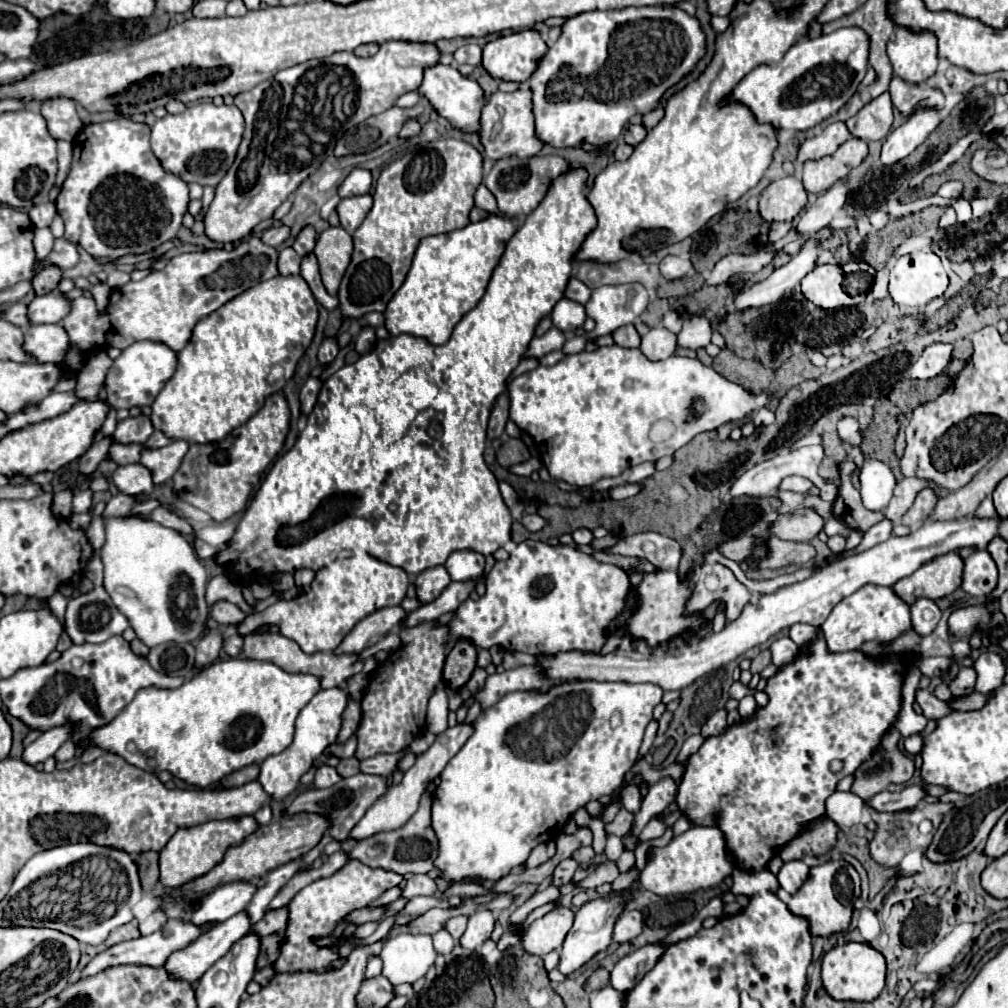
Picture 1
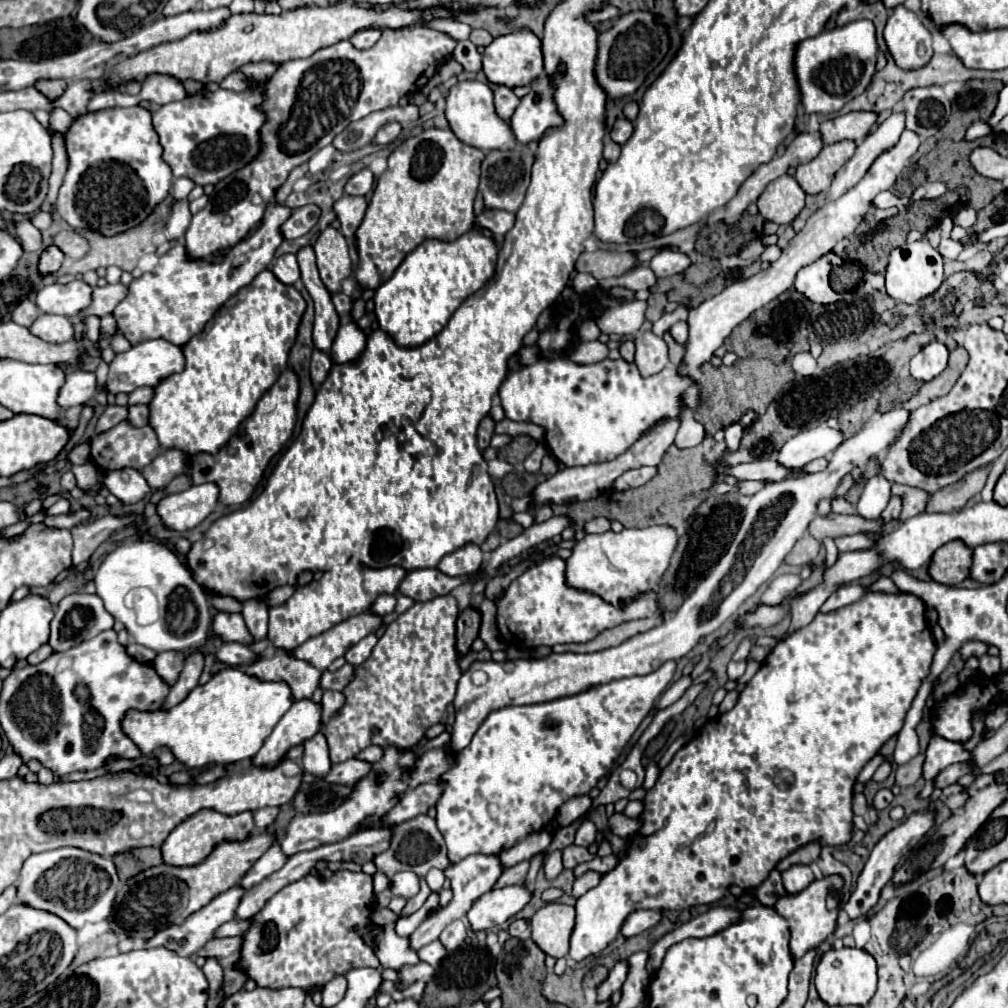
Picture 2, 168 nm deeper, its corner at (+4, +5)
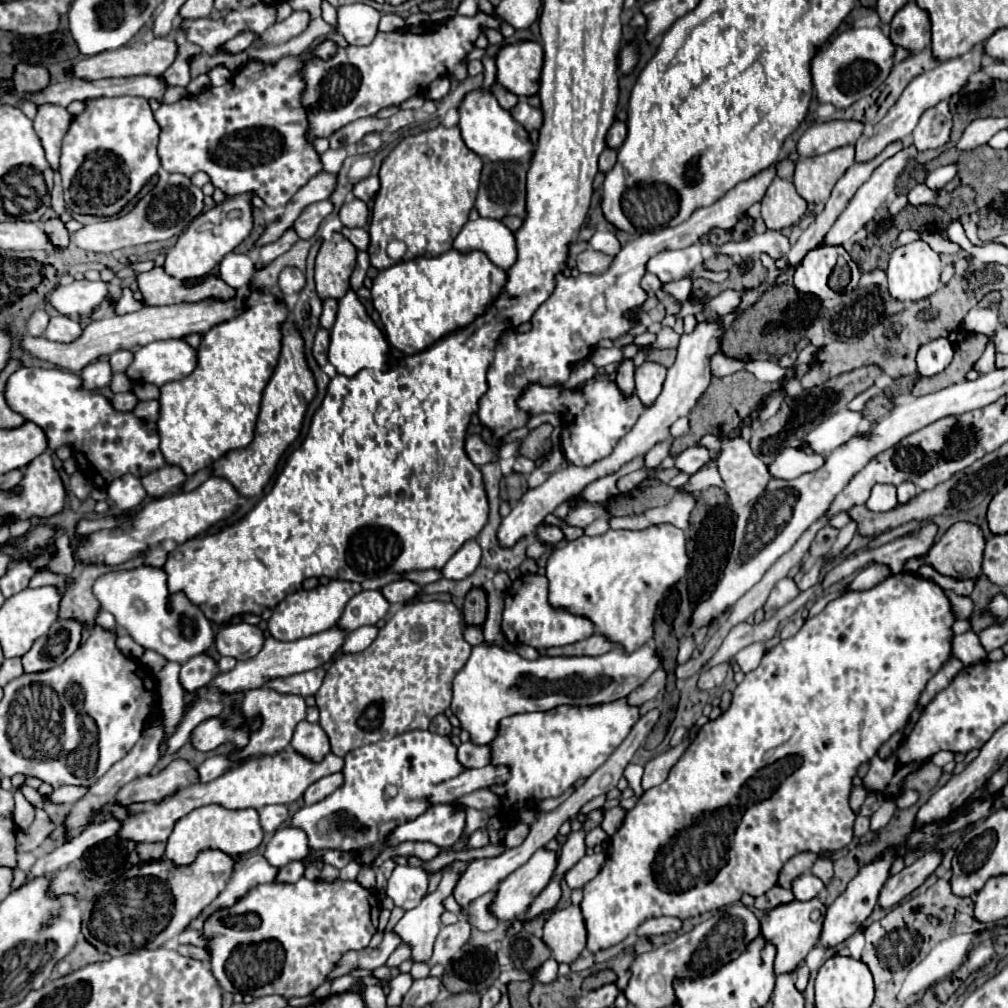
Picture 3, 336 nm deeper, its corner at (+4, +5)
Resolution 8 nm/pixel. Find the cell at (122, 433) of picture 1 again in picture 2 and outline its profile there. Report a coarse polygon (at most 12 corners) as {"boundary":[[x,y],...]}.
{"boundary":[[129,406],[127,422],[135,428],[149,424],[147,406]]}

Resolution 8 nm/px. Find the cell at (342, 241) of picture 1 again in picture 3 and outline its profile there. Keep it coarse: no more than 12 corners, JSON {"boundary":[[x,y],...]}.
{"boundary":[[339,232],[321,244],[315,282],[321,300],[351,288],[357,248]]}

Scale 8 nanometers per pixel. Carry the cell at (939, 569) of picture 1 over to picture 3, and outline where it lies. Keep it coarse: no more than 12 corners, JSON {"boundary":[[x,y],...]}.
{"boundary":[[955,522],[925,562],[951,578],[977,578],[985,532]]}

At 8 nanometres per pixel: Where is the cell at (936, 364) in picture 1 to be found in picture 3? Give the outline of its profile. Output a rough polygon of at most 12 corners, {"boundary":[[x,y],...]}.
{"boundary":[[947,338],[923,344],[917,354],[921,376],[943,372],[953,360]]}

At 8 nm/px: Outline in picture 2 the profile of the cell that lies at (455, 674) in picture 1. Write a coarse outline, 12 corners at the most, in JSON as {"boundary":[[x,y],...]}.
{"boundary":[[465,608],[457,618],[457,652],[465,656],[479,636],[481,612]]}

